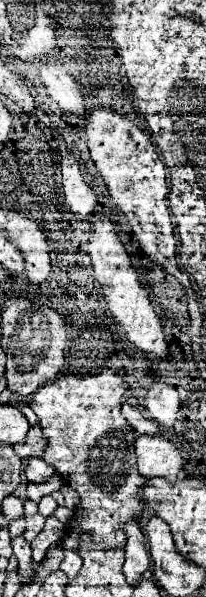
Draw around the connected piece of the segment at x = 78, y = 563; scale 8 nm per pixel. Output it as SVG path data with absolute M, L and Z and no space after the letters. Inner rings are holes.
M66 549L64 553L66 553L66 557L64 557L64 561L62 561L60 569L68 575L68 579L74 579L74 577L76 577L76 573L80 571L80 567L82 567L82 559L80 559L80 555L78 555L76 551Z

